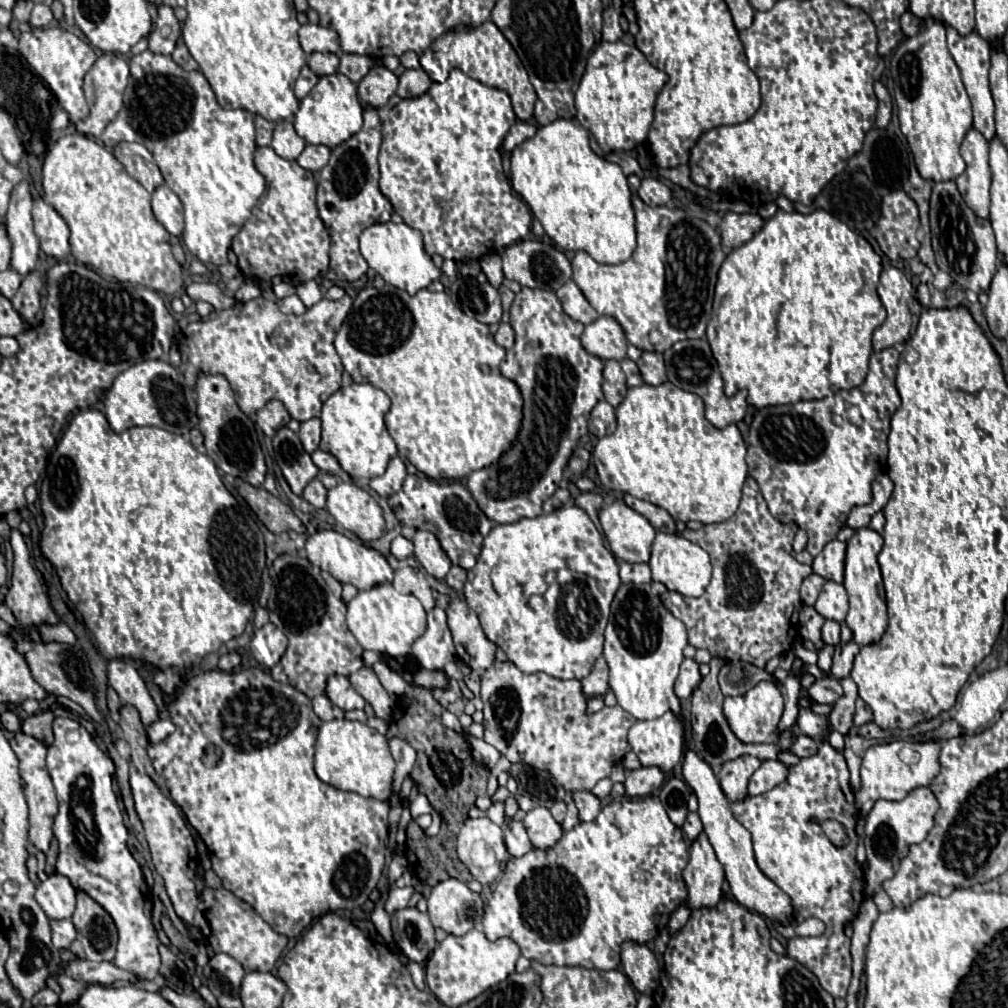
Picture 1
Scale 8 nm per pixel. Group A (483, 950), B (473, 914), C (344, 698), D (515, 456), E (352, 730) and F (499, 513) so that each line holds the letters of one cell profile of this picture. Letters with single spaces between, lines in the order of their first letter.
A
B
C
D F
E

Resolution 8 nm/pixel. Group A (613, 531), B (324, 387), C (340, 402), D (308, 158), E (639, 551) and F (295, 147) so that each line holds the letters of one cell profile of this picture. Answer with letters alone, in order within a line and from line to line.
A E
B
C
D
F

